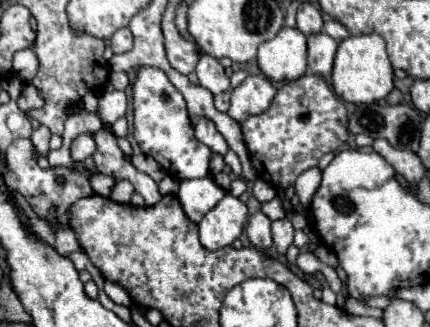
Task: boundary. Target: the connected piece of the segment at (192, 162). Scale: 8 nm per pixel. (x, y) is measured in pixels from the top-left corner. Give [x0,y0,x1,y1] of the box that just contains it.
[133,66,213,180]

